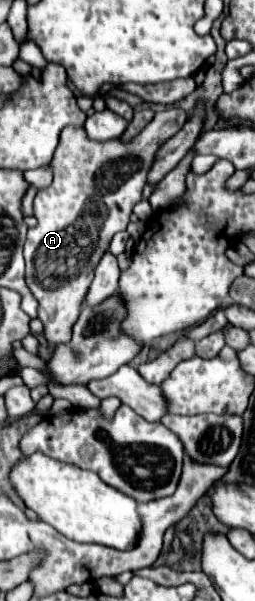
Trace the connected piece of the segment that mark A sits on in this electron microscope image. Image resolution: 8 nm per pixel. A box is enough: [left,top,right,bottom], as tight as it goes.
[24,107,186,343]

